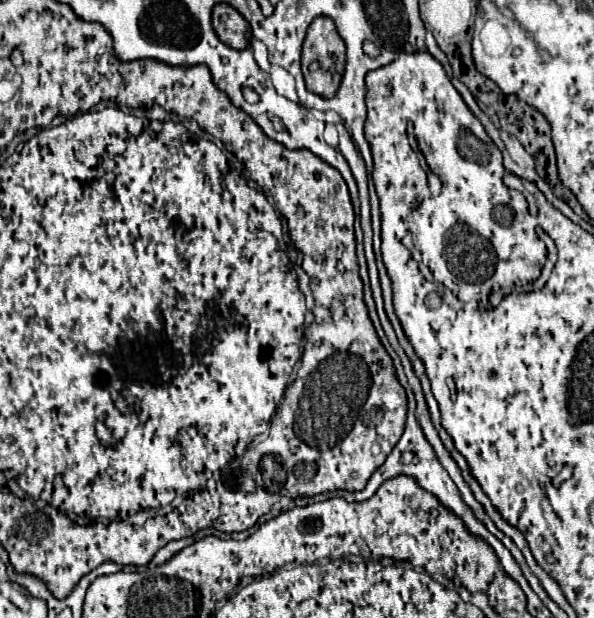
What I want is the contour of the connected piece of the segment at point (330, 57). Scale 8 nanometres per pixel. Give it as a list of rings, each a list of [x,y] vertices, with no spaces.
[[[318,16],[308,28],[304,48],[302,48],[302,74],[306,80],[306,88],[322,98],[332,98],[340,86],[344,66],[346,66],[344,42],[342,42],[340,34],[336,32],[334,22],[326,16]]]

